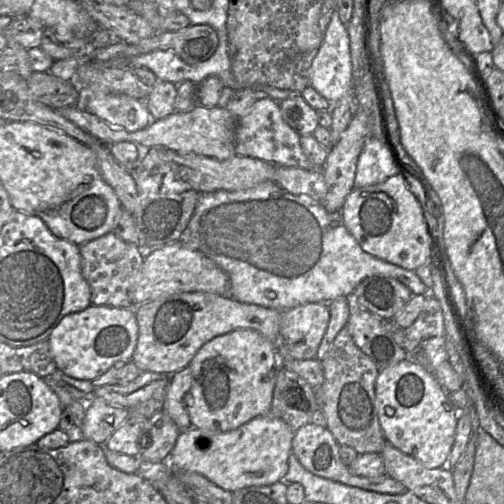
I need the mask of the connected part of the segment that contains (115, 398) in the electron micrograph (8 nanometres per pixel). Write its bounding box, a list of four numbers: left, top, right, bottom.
[93,372,170,408]

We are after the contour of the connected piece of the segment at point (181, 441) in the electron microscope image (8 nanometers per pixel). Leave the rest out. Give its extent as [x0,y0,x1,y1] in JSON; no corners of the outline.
[168,414,294,492]

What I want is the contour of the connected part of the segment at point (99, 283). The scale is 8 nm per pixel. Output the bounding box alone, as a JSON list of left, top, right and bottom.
[79,232,144,308]

